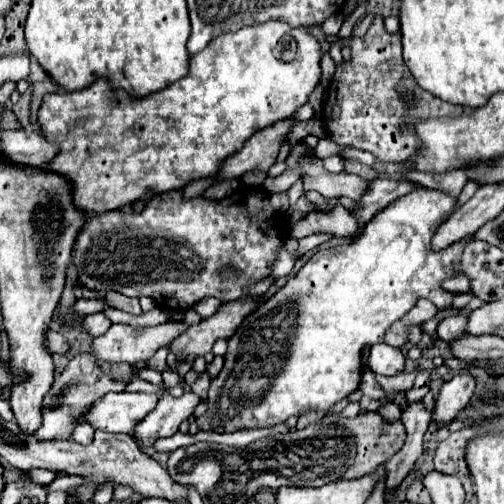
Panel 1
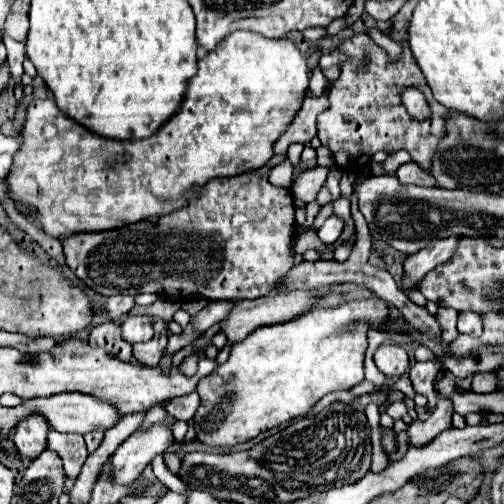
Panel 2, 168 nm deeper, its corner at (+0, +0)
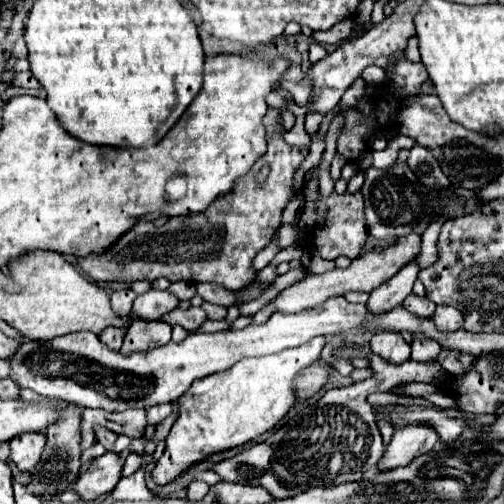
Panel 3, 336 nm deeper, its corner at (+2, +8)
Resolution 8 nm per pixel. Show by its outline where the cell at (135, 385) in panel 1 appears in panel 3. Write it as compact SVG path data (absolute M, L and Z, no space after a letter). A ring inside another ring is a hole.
M206 320L194 333L214 333L222 330L226 330L230 327L230 324L221 321Z

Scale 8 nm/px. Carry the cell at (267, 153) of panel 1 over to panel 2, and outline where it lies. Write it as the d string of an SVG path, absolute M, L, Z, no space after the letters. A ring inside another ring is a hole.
M305 96L305 102L301 106L301 110L297 112L297 116L293 118L293 122L289 124L289 128L279 136L279 140L273 144L273 152L285 156L287 148L295 142L307 144L311 142L311 138L317 134L315 126L317 126L317 116L319 112L323 112L327 108L327 96L321 98L309 98Z

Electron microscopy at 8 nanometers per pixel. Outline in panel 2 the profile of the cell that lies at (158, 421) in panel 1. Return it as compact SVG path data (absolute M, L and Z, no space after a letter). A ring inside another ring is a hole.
M167 414L163 422L153 424L151 428L135 430L113 454L113 476L117 484L131 484L143 472L143 468L155 458L165 454L173 444L171 424L173 416Z

